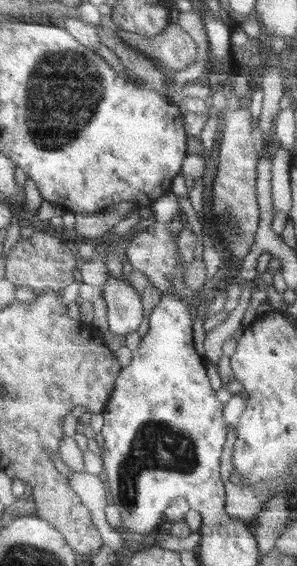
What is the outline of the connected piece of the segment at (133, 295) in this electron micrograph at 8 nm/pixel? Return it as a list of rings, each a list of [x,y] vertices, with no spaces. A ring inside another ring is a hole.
[[[128,275],[119,279],[108,276],[109,282],[98,294],[108,300],[111,331],[118,335],[130,335],[144,323],[145,305],[140,292],[129,282]]]

